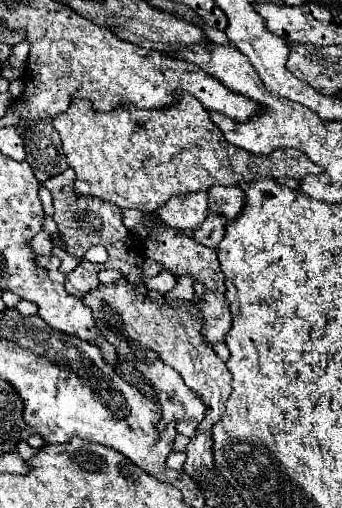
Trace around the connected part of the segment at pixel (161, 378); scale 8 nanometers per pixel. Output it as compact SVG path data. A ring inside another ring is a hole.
M147 355L147 359L143 363L137 363L139 371L145 375L145 379L155 387L157 391L157 399L161 401L162 418L157 424L159 433L162 433L167 423L171 421L175 422L175 429L177 433L183 433L187 437L191 437L197 429L197 425L201 423L201 419L205 417L205 405L203 401L199 399L199 395L195 395L185 383L183 383L183 377L169 365L165 365L163 361L159 361L155 355Z

